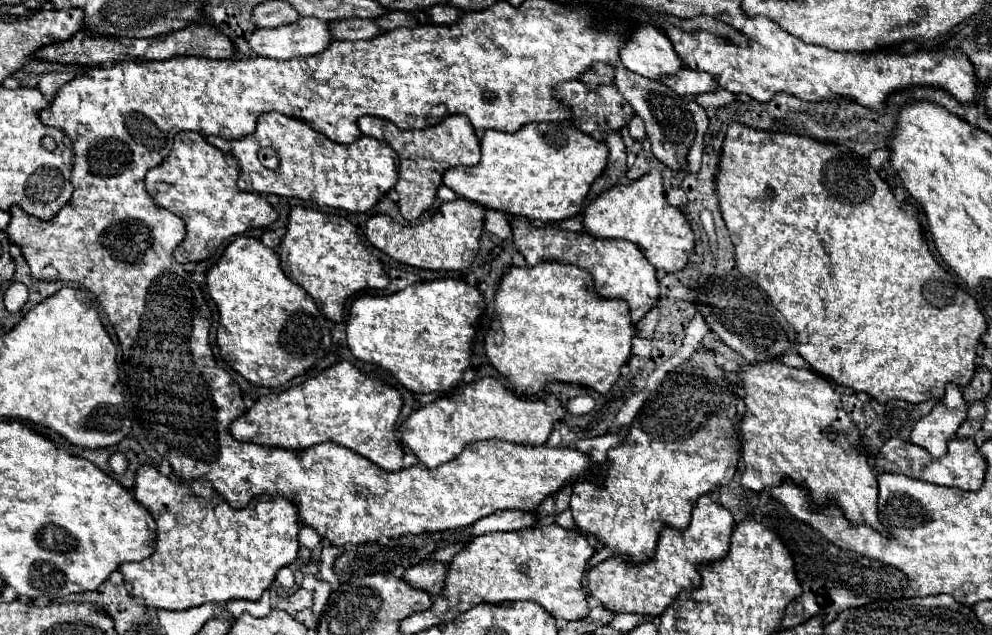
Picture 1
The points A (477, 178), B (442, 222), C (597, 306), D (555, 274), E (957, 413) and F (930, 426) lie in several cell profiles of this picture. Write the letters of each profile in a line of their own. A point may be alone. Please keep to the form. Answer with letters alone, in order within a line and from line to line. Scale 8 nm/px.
A
B
C D
E F

